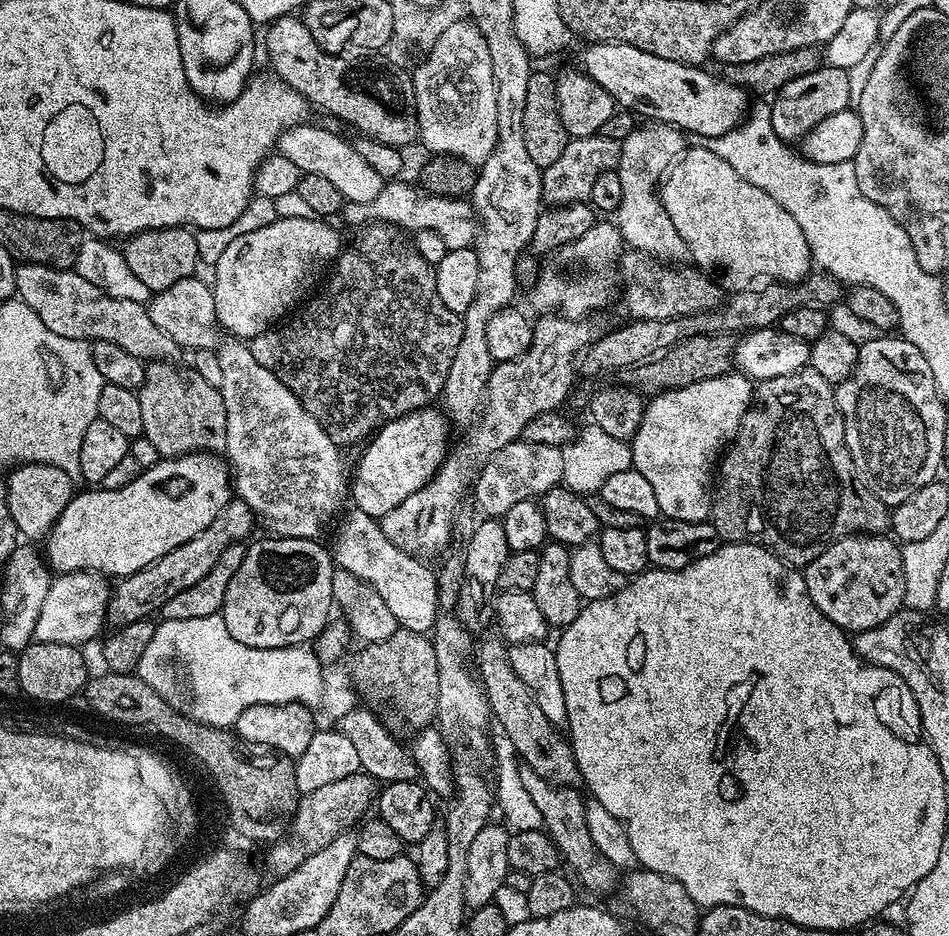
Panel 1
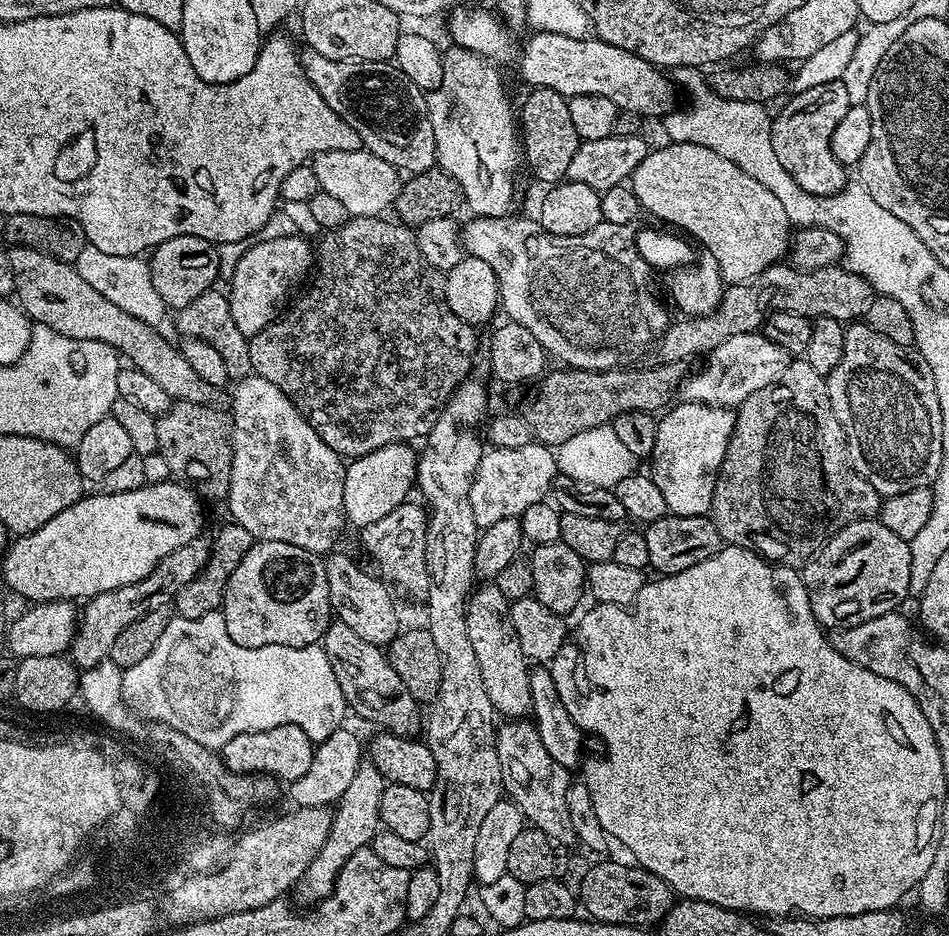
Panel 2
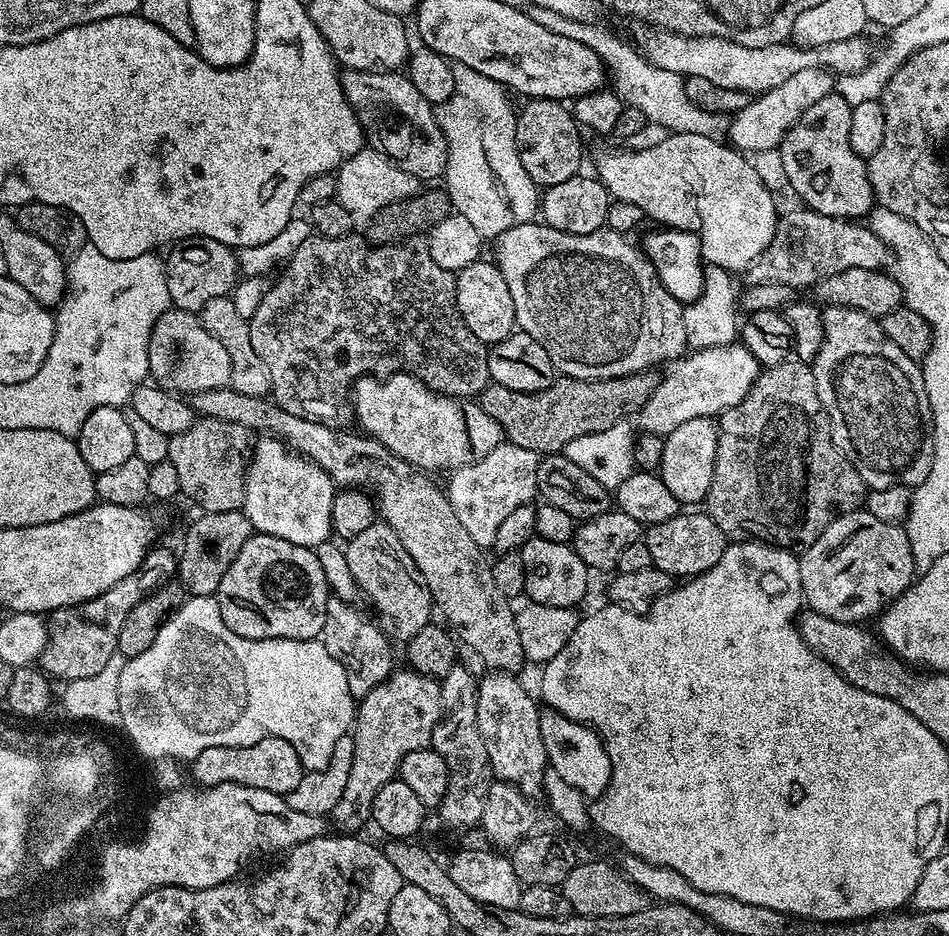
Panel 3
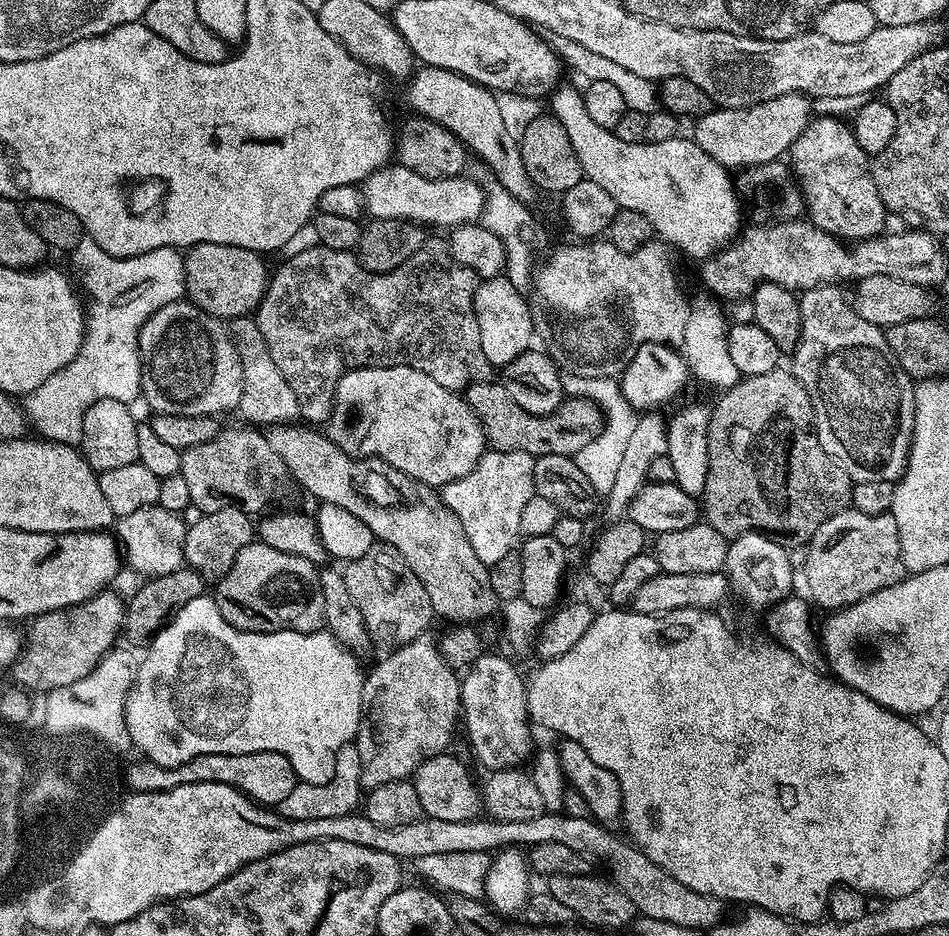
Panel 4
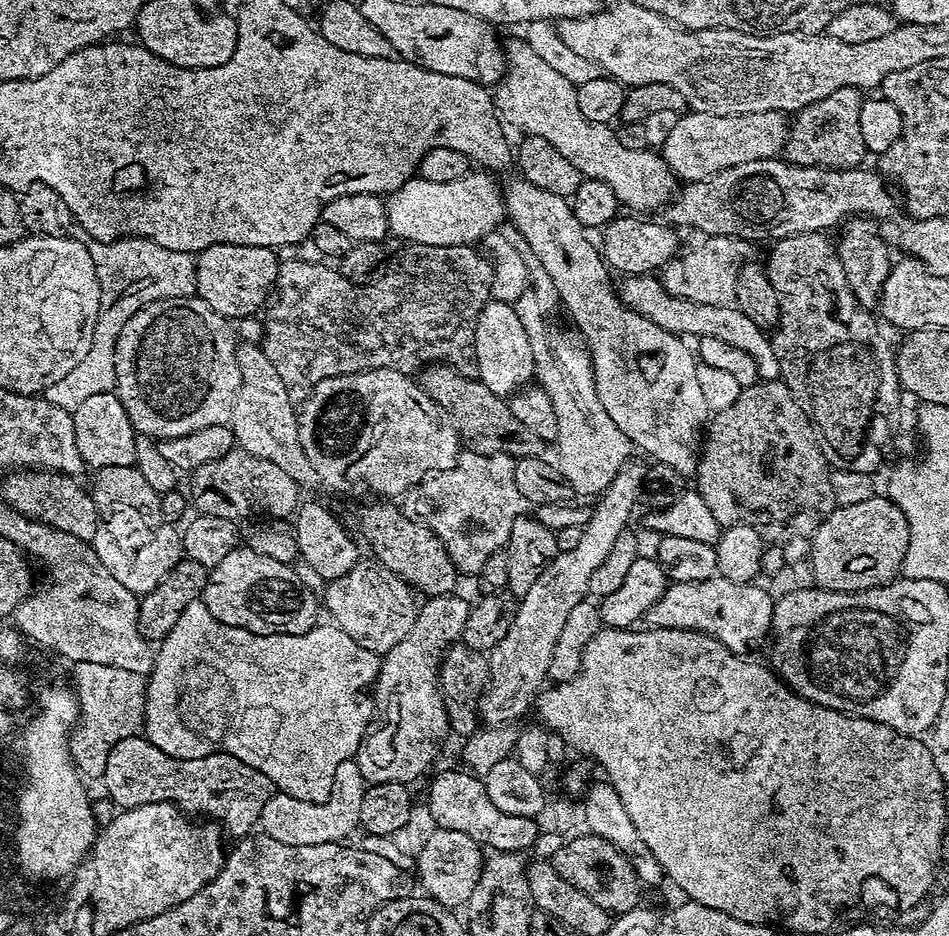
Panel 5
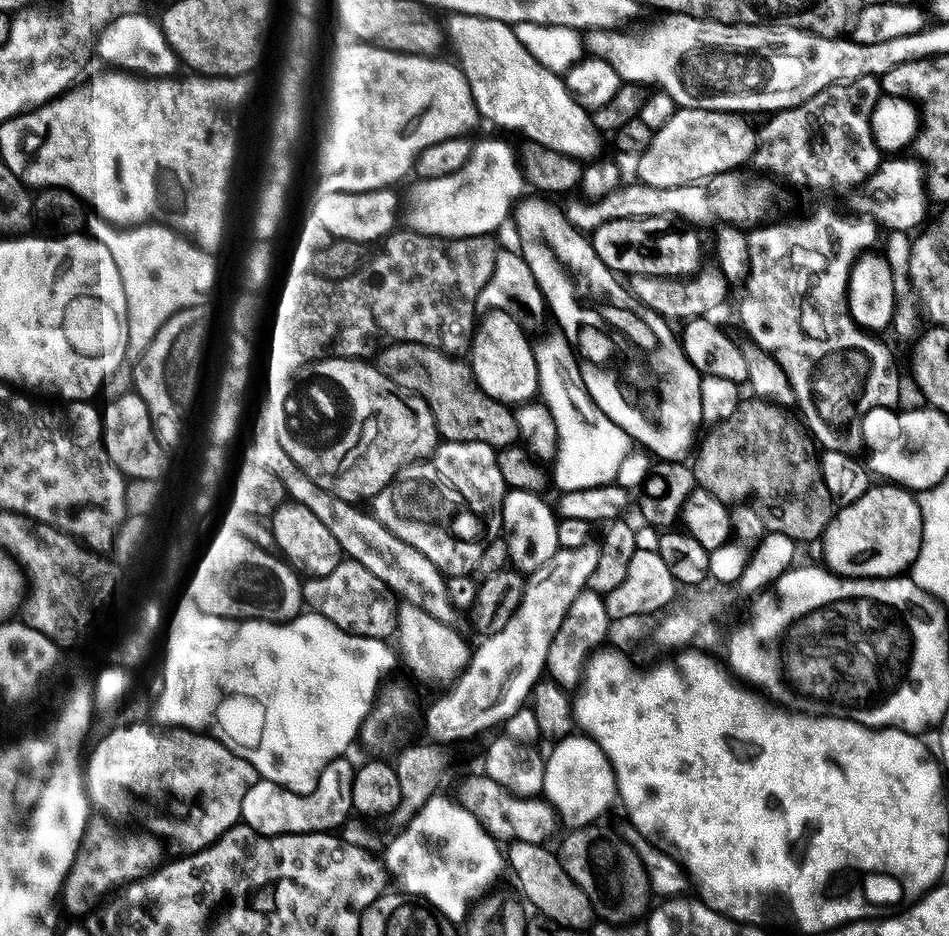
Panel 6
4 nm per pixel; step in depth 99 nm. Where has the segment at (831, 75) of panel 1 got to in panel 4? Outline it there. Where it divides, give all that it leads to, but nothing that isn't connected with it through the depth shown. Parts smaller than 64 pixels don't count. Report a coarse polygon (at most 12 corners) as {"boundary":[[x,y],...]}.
{"boundary":[[843,119],[792,143],[806,216],[843,242],[879,237],[870,156]]}

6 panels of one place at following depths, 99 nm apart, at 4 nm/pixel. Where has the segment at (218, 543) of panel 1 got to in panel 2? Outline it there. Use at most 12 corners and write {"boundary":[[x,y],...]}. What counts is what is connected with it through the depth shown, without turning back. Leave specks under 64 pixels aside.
{"boundary":[[198,535],[146,578],[91,597],[79,609],[70,659],[109,659],[126,626],[173,603],[208,561]]}

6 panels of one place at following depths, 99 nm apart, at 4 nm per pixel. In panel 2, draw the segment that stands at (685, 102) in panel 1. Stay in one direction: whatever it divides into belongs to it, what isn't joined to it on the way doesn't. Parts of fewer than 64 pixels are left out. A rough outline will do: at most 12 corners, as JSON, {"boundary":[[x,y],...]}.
{"boundary":[[531,33],[520,76],[663,118],[678,88],[599,38]]}

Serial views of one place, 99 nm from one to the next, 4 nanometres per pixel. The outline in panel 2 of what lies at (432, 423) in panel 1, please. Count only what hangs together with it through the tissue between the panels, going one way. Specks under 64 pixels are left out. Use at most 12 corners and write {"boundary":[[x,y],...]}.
{"boundary":[[387,444],[344,470],[344,518],[359,530],[409,499],[417,449]]}

